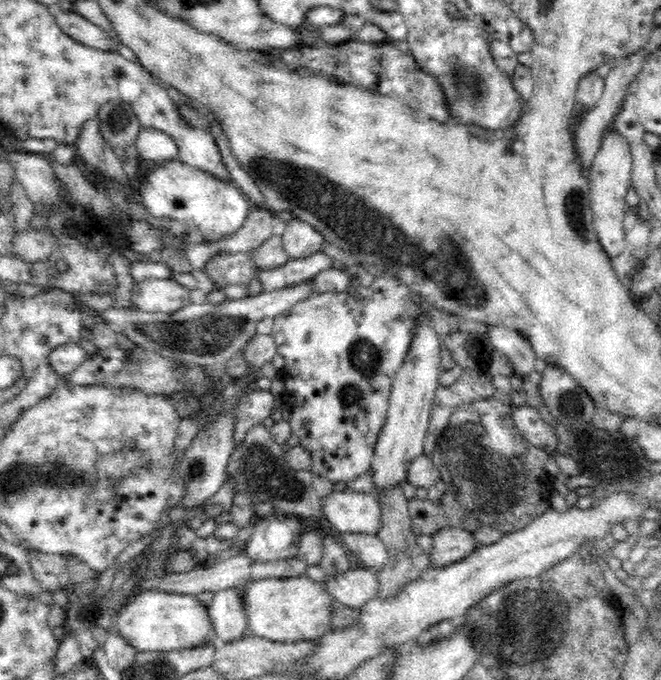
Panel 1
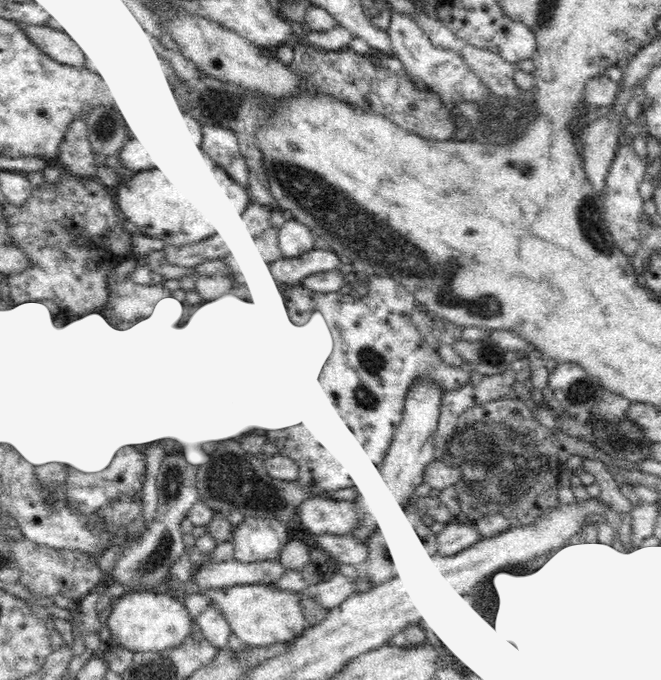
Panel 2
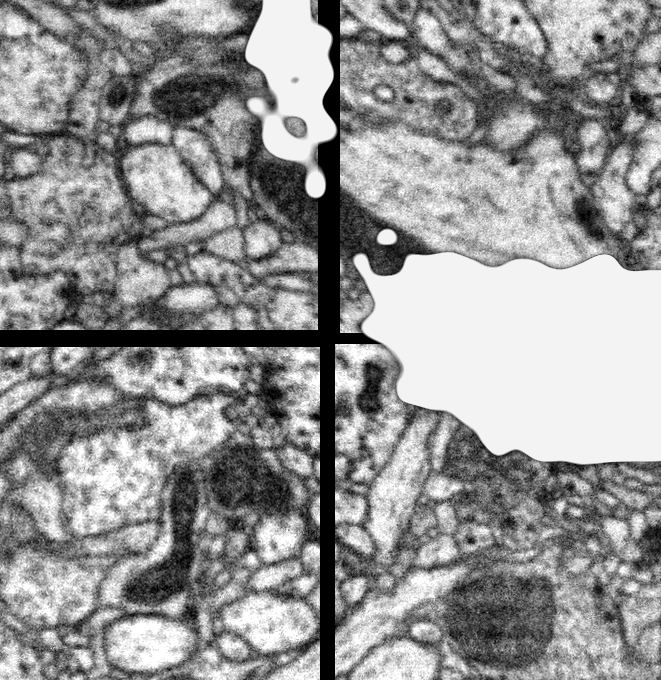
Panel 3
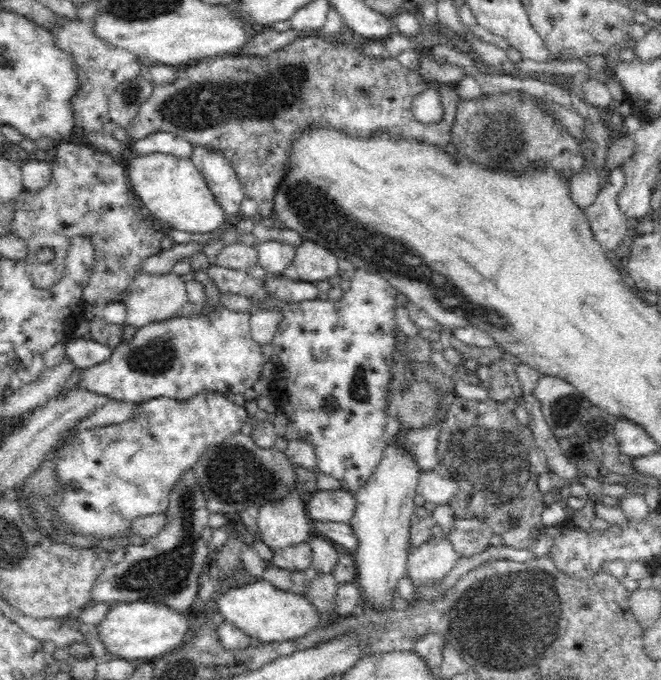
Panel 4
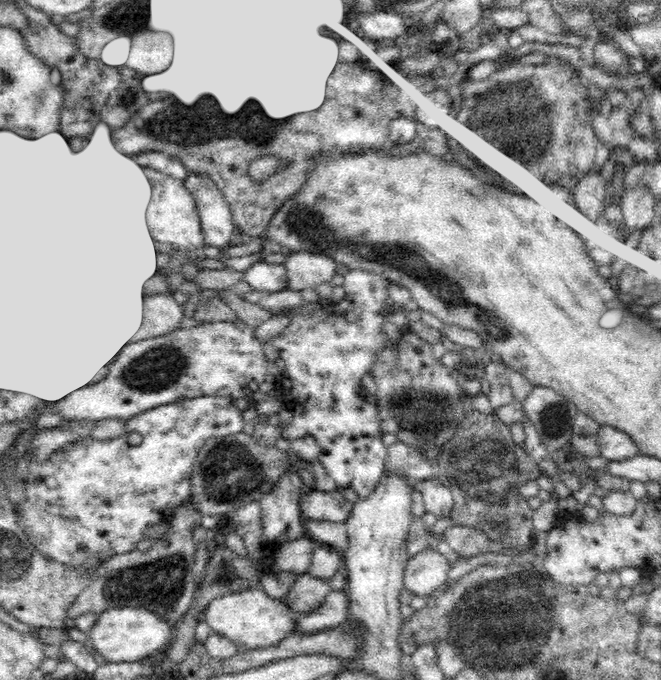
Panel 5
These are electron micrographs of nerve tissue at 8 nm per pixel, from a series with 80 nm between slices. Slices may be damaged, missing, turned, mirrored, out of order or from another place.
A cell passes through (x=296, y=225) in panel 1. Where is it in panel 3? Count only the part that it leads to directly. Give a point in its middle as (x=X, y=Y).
(x=264, y=236)

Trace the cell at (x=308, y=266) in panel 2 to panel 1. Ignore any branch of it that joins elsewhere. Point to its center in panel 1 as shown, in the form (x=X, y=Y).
(x=293, y=272)

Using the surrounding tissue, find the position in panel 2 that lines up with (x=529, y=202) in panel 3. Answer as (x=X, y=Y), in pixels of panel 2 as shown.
(x=529, y=210)

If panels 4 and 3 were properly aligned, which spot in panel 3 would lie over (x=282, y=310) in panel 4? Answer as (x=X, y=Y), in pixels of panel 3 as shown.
(x=266, y=299)

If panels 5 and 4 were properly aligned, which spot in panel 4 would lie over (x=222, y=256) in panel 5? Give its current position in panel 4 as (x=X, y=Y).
(x=232, y=233)

